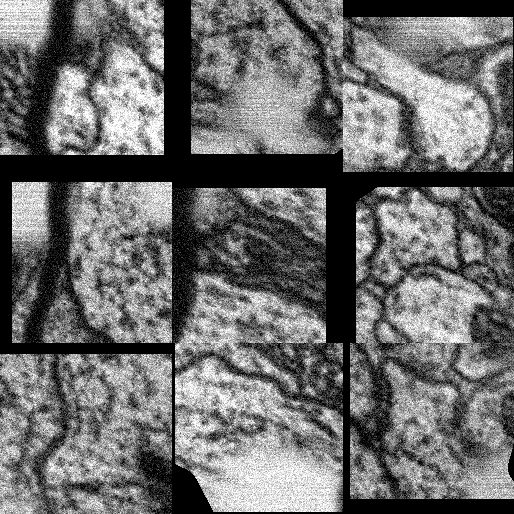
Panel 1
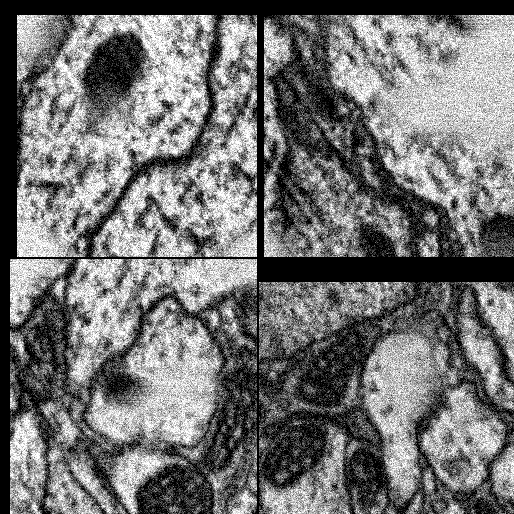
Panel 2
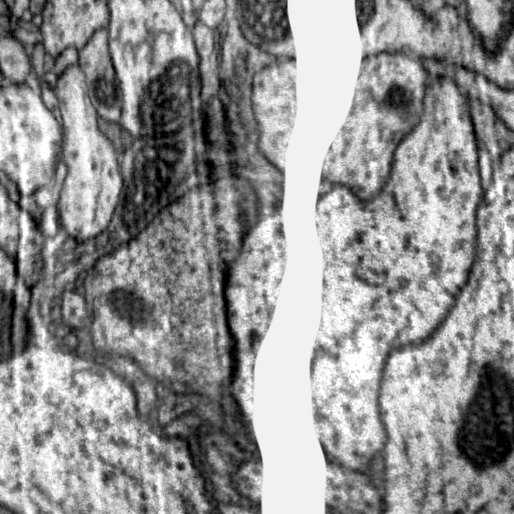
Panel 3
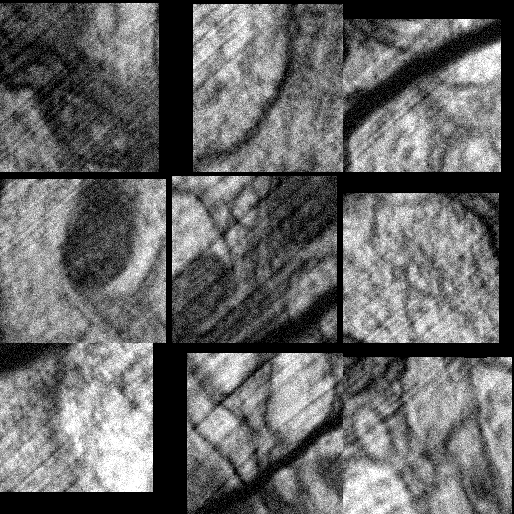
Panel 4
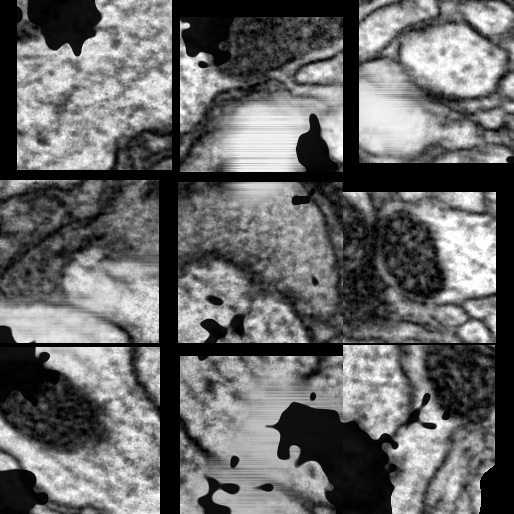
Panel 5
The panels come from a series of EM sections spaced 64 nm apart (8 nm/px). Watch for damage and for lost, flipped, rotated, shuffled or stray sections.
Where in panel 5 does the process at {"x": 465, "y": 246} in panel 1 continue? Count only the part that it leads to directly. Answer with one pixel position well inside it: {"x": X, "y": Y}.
{"x": 474, "y": 333}

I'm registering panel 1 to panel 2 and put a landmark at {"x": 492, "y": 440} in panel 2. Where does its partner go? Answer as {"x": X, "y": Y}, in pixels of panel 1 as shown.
{"x": 347, "y": 149}

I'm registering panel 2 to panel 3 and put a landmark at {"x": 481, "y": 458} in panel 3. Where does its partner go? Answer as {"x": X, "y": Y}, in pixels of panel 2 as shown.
{"x": 127, "y": 45}

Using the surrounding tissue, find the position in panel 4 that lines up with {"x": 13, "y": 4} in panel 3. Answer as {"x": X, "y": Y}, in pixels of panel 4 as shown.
{"x": 371, "y": 371}

